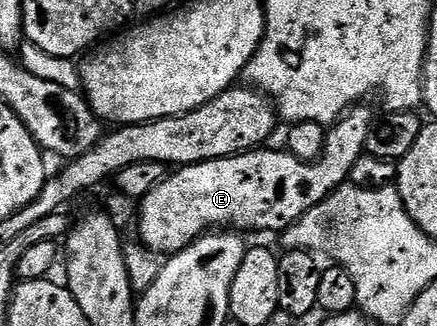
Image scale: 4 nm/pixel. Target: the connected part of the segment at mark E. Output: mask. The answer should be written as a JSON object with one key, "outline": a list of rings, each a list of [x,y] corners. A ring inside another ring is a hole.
{"outline":[[[358,106],[347,111],[327,131],[326,148],[316,160],[300,160],[289,150],[273,152],[270,146],[261,150],[243,152],[241,156],[229,156],[226,160],[209,160],[199,164],[187,164],[171,171],[166,181],[156,186],[141,200],[138,212],[138,232],[142,235],[141,243],[151,253],[166,252],[173,254],[184,250],[193,242],[205,236],[211,230],[223,226],[233,226],[243,233],[275,232],[281,234],[291,228],[308,210],[312,210],[320,202],[324,202],[333,192],[339,191],[350,179],[352,166],[356,166],[356,158],[363,156],[368,142],[368,130],[376,119],[376,112],[370,108]]]}

